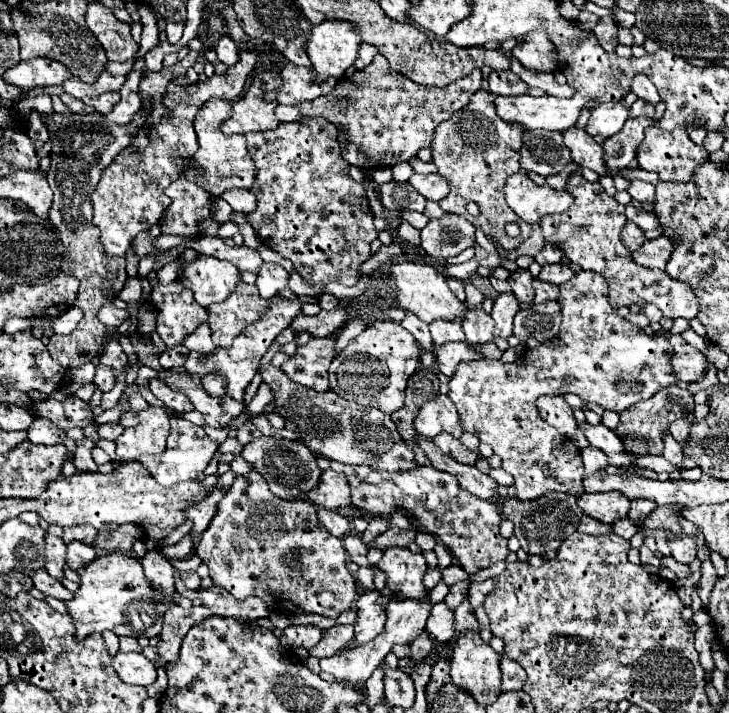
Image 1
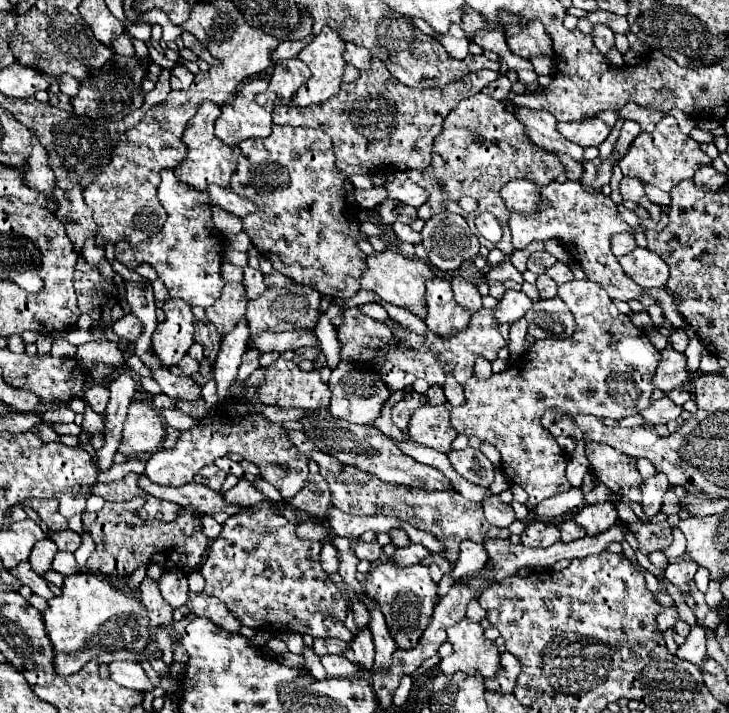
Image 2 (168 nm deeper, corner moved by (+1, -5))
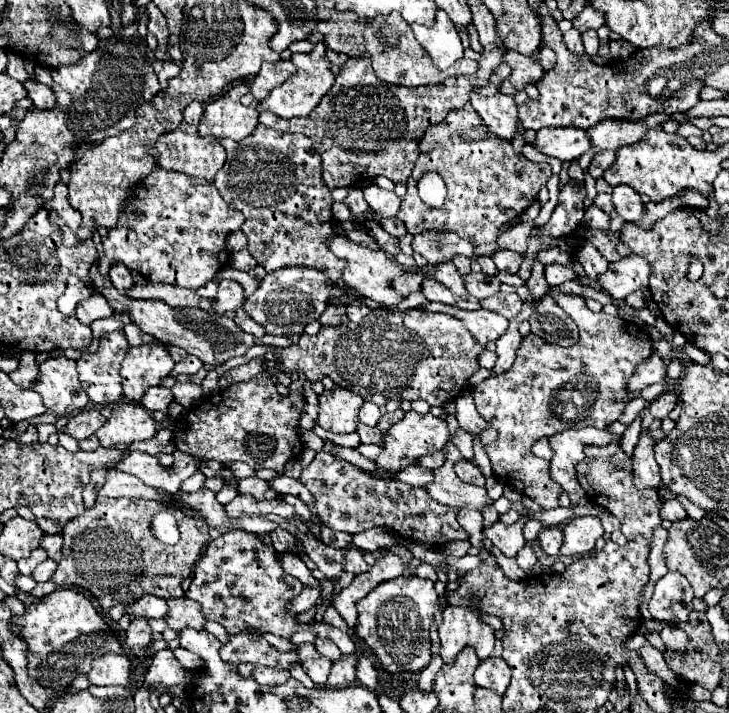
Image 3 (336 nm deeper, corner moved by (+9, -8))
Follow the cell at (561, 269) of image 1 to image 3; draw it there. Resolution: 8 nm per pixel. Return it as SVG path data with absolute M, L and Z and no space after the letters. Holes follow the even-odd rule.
M547 265L545 267L545 277L547 277L547 283L551 287L555 287L555 285L561 285L569 279L575 279L575 273L565 265Z

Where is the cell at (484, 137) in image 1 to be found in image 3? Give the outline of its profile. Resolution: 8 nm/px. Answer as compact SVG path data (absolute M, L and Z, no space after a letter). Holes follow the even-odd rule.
M471 103L449 111L441 123L429 127L419 149L421 155L413 167L413 175L407 181L403 207L397 213L411 235L433 227L451 229L473 245L495 243L501 225L521 215L537 199L539 189L551 177L547 163L533 163L525 155L515 153L511 141L497 139L497 135L485 127L477 111L473 111ZM425 171L435 171L445 179L447 197L439 209L427 207L415 191L415 183Z

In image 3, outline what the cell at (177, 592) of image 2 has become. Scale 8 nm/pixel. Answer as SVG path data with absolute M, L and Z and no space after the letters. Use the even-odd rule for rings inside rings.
M143 595L139 601L135 601L133 605L127 607L127 613L133 617L165 617L165 611L169 611L167 607L167 599L161 599L157 595Z

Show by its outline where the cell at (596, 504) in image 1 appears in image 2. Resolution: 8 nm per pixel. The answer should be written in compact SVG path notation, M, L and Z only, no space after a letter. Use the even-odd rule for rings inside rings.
M605 502L605 504L585 506L585 508L577 510L573 520L577 526L581 526L585 530L587 536L597 536L597 534L609 530L617 522L617 512L609 502Z

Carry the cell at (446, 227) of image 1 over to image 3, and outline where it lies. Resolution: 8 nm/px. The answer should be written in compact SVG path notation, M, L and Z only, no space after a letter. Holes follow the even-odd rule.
M427 229L413 237L413 251L423 255L431 265L451 261L453 255L473 257L473 245L447 229Z

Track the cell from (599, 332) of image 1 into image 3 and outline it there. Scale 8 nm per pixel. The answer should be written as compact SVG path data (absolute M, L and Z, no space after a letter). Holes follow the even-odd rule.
M549 289L549 295L553 295L553 299L557 299L557 303L561 305L561 309L567 311L569 317L577 323L577 327L579 327L579 341L577 341L575 345L571 345L571 347L559 347L559 345L545 343L543 339L537 339L537 337L531 333L529 337L523 339L521 347L517 349L517 359L515 359L515 363L513 363L513 367L511 367L509 371L497 375L497 377L489 377L489 379L485 379L483 383L479 383L479 385L475 385L475 387L471 389L471 395L473 395L473 399L475 399L475 405L477 405L479 415L487 421L487 427L489 427L489 429L495 429L495 431L499 433L497 439L487 445L487 455L489 455L489 459L491 459L493 473L503 481L503 485L513 487L513 489L519 491L521 495L531 497L531 499L533 499L535 503L539 503L543 509L555 509L555 507L557 507L557 497L559 497L559 493L561 493L561 485L551 479L549 462L542 458L537 458L532 453L531 447L533 447L533 443L535 443L537 439L541 439L541 437L549 437L549 435L555 435L555 433L565 431L565 429L571 429L571 427L589 427L589 425L591 425L591 427L597 427L597 429L607 429L611 423L615 423L615 421L621 417L621 413L625 411L627 403L629 403L629 391L625 389L625 383L629 381L629 375L633 375L633 371L641 365L641 361L645 361L645 357L653 352L653 341L649 339L649 335L647 335L639 325L629 323L629 321L625 321L625 319L621 319L621 317L611 317L611 315L607 315L607 313L603 313L603 311L601 311L601 313L593 313L593 311L585 305L585 299L579 297L579 295L567 295L567 293L561 293L559 289Z

